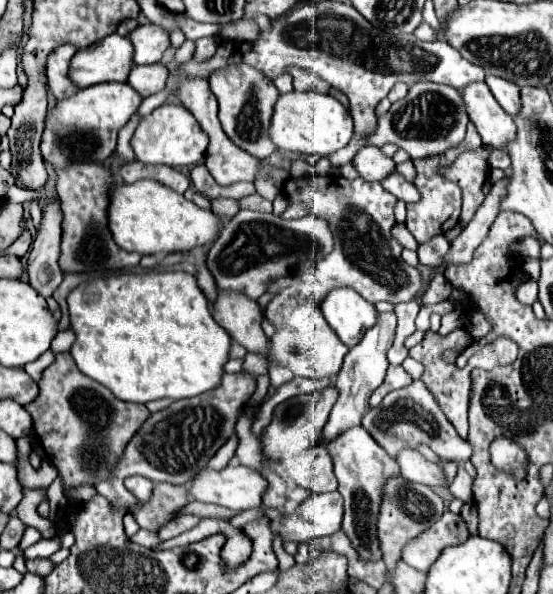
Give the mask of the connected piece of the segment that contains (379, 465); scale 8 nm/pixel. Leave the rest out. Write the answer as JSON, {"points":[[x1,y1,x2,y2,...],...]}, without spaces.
{"points":[[361,426,351,428,351,430,343,432,341,436,337,436,333,442,327,444,327,450,335,464,339,492,345,500,345,518,343,518,345,534,349,534,349,540,353,542,357,554,361,554,361,558,381,560,383,554,381,554,379,538,377,538,377,514,379,514,385,482,389,482,389,478,401,476,399,466]]}

